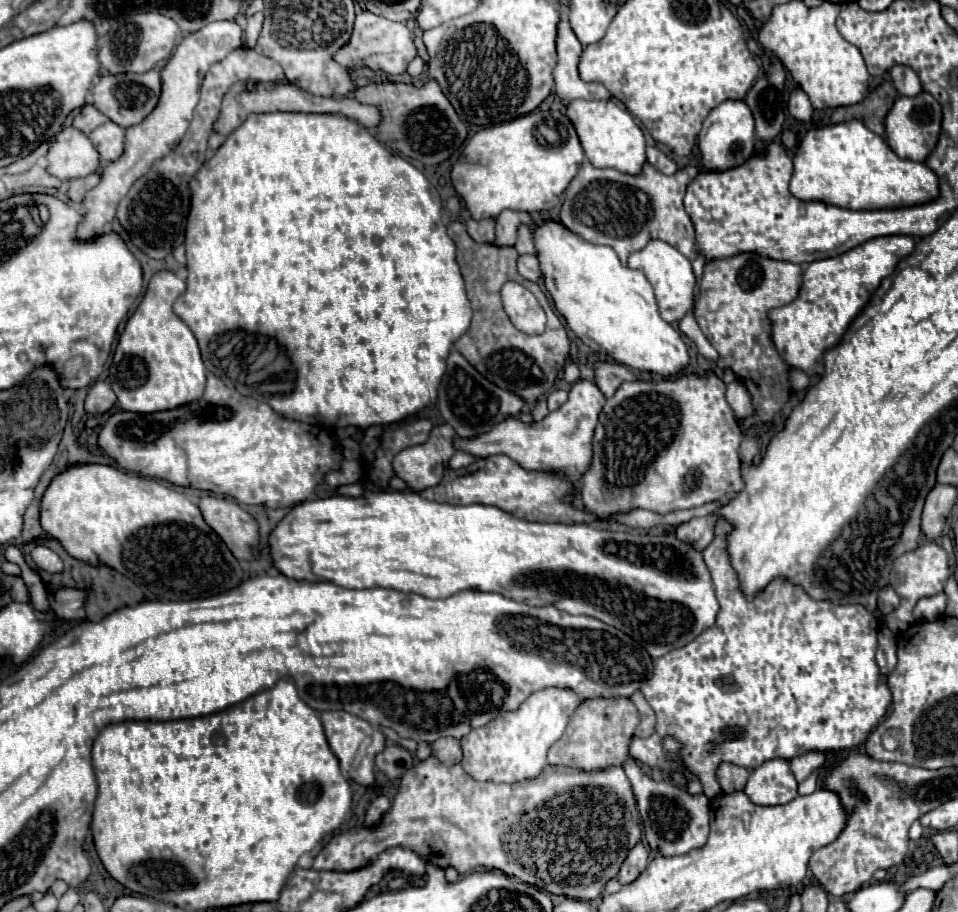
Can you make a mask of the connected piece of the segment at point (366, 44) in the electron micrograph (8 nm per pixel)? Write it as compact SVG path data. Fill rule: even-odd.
M359 12L355 18L353 36L347 46L343 46L335 60L347 68L373 68L373 70L385 70L387 74L403 74L407 70L407 64L417 56L417 50L411 40L411 32L405 24L387 20L383 16L377 16L373 12Z

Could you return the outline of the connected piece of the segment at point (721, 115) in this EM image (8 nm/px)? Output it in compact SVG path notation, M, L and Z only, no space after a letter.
M725 100L703 122L699 132L699 148L705 170L729 170L743 164L755 152L755 120L743 100Z

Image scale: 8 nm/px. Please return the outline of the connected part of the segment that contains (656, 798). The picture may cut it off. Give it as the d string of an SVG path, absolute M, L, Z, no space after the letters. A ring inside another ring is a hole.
M627 760L623 764L627 778L631 780L639 814L645 826L645 838L653 852L661 852L663 856L687 854L693 848L701 848L709 836L709 802L703 798L693 798L687 790L679 788L671 780L653 780L641 772L635 760Z

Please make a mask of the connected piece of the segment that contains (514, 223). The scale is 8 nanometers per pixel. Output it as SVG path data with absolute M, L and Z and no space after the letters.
M515 210L501 212L495 220L495 240L493 240L493 244L497 244L497 246L515 246L519 224L533 226L535 220L525 212L515 212Z

